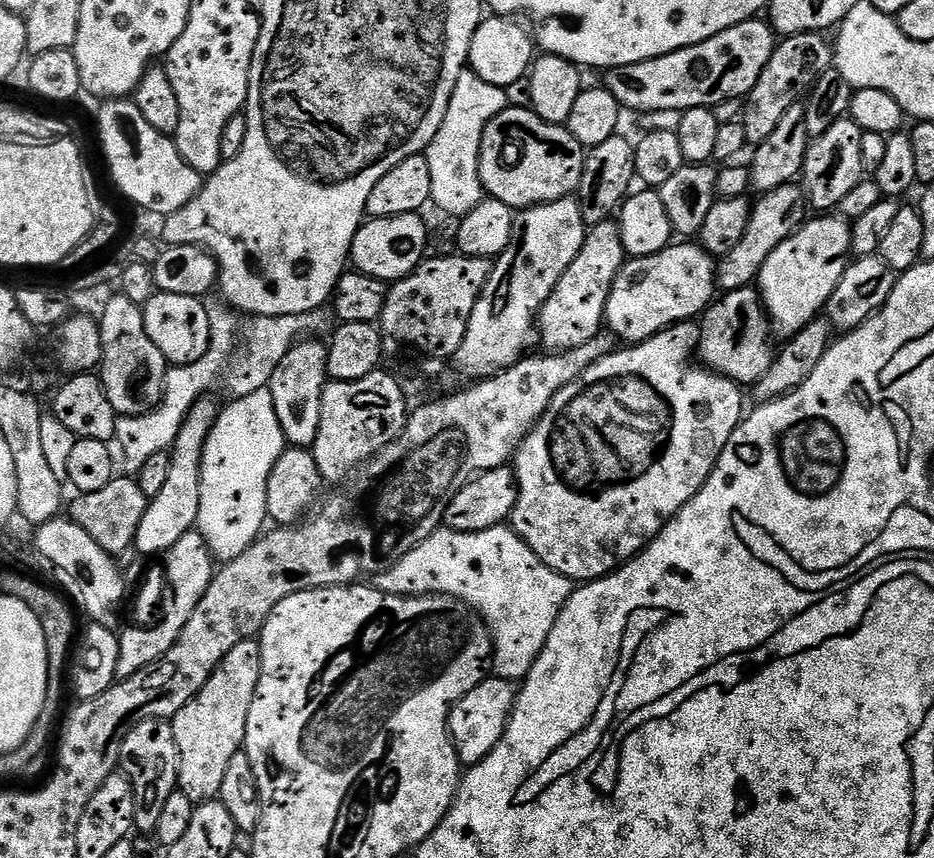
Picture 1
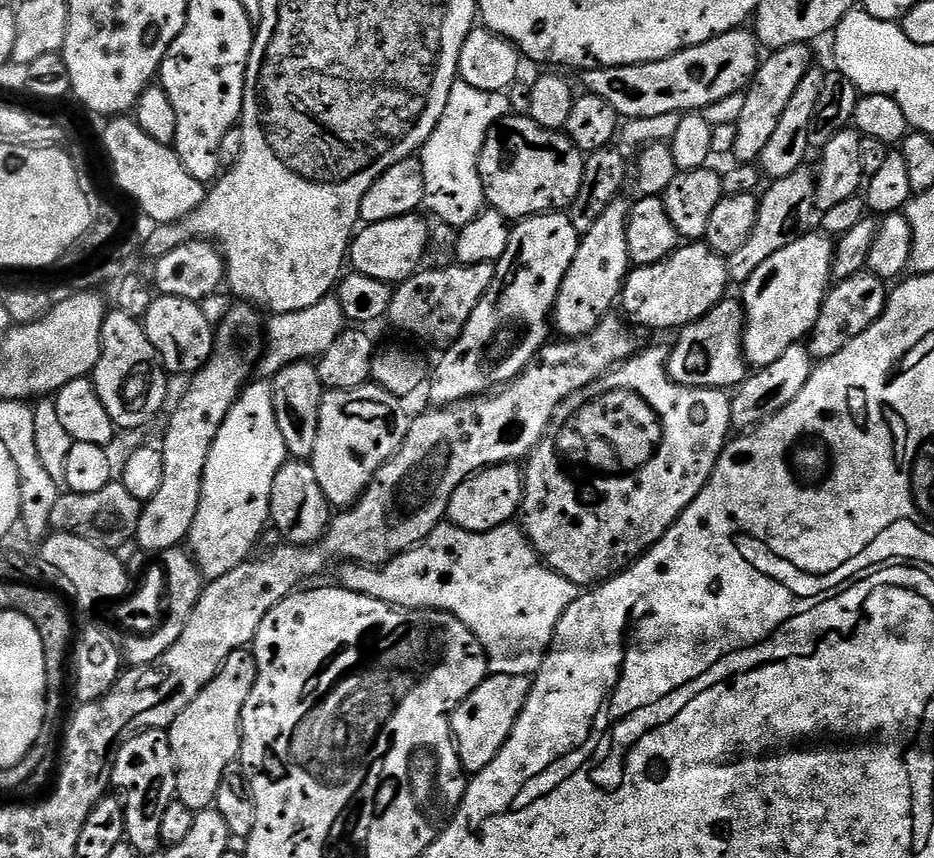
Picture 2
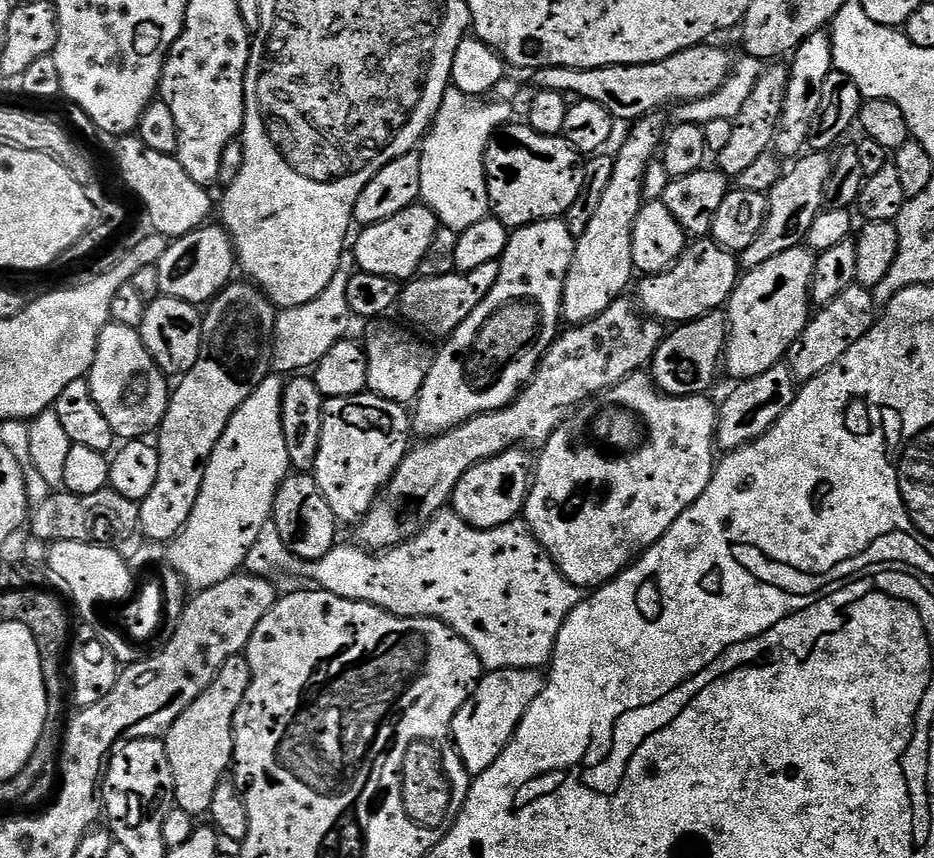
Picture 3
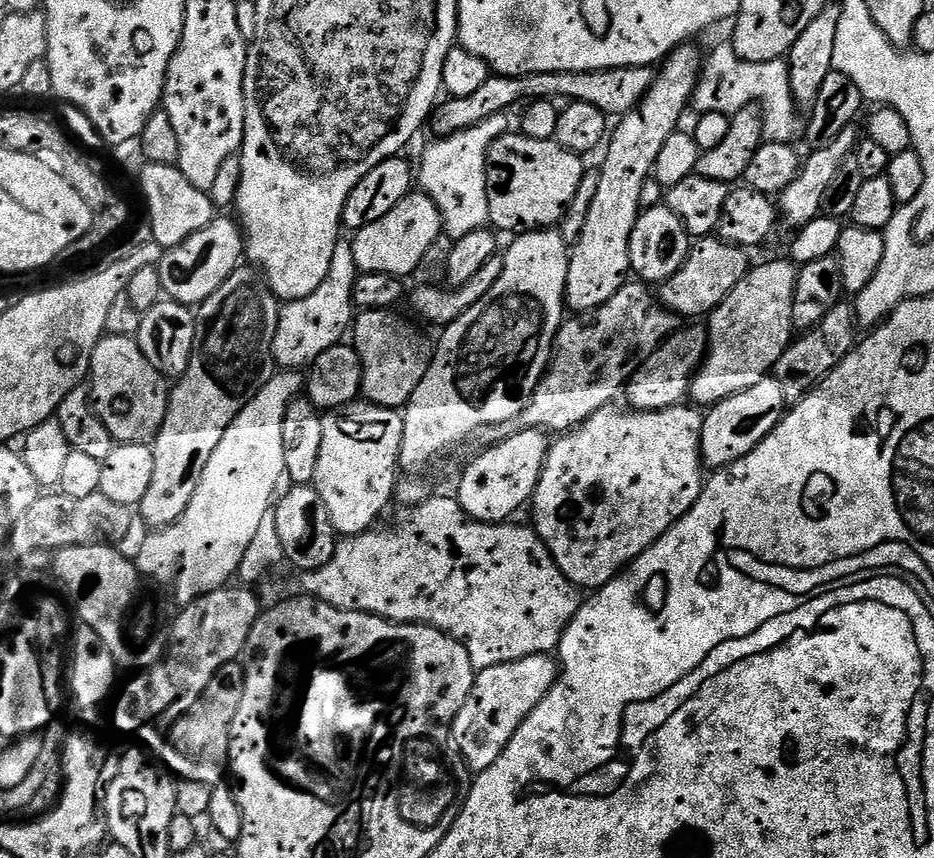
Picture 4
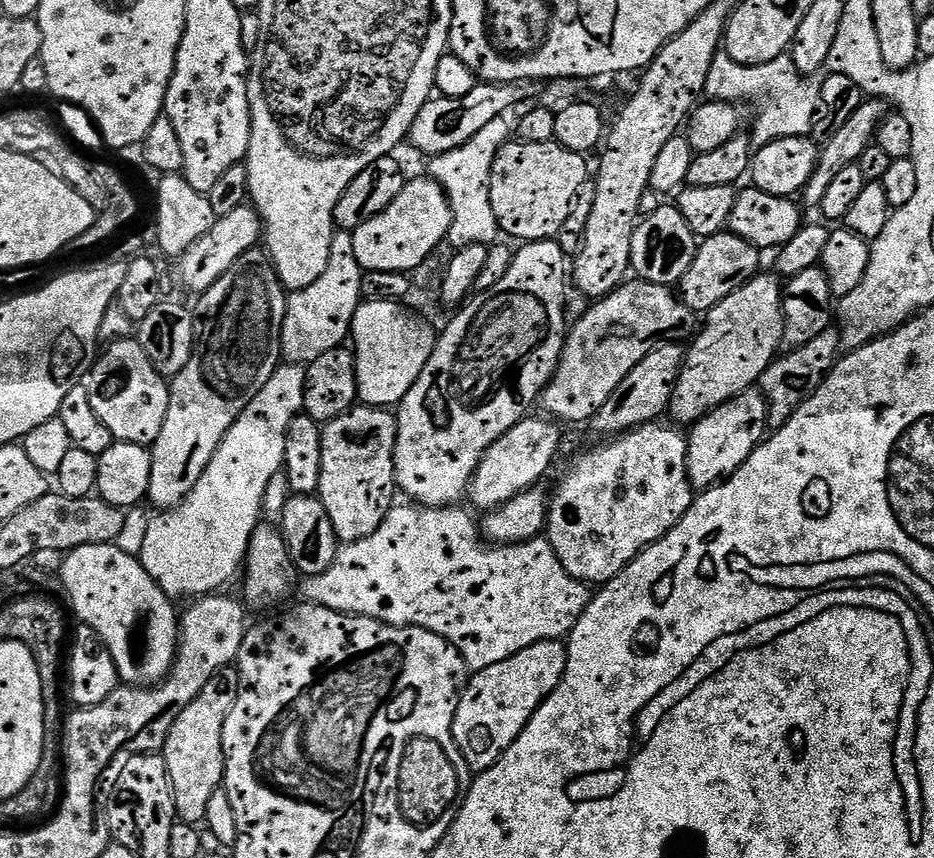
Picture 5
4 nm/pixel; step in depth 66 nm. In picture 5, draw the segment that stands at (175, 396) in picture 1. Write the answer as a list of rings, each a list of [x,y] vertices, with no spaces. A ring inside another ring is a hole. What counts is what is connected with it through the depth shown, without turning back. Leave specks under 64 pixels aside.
[[[337,251],[319,282],[301,292],[292,292],[287,297],[280,335],[280,351],[287,363],[307,366],[322,358],[322,354],[341,347],[349,339],[354,308],[344,299],[351,288],[359,289],[361,284],[362,272],[356,259],[347,251]]]

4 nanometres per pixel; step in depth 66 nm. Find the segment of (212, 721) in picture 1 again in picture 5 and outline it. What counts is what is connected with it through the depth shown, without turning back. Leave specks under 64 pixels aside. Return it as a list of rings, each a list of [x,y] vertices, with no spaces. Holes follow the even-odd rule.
[[[229,666],[219,676],[206,682],[198,698],[194,698],[194,702],[190,702],[190,706],[178,714],[166,738],[162,755],[168,771],[172,799],[176,801],[176,814],[183,823],[199,825],[205,819],[211,796],[221,787],[224,779],[224,744],[221,742],[221,734],[237,692],[236,670]]]

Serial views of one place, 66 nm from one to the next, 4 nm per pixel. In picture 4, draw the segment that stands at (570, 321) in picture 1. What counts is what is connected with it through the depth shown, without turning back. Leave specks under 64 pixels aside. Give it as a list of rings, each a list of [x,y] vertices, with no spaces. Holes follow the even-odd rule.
[[[695,43],[675,48],[659,65],[650,90],[634,110],[619,117],[620,124],[611,129],[604,165],[598,168],[598,188],[576,244],[568,258],[568,290],[566,304],[573,313],[590,312],[602,306],[630,276],[630,234],[641,214],[642,186],[653,175],[656,159],[666,146],[666,138],[681,127],[680,119],[690,108],[696,84],[700,80],[705,57]]]

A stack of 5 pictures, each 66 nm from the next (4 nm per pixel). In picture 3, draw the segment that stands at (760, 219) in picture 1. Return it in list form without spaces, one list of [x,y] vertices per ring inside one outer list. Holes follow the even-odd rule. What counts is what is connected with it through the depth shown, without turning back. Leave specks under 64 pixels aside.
[[[809,151],[793,163],[797,164],[789,172],[787,169],[781,175],[779,182],[767,193],[768,213],[764,228],[752,244],[739,253],[738,263],[741,269],[762,266],[762,262],[770,262],[770,258],[778,258],[778,254],[805,243],[814,218],[824,208],[824,187],[830,178],[832,162],[833,157],[828,152]]]

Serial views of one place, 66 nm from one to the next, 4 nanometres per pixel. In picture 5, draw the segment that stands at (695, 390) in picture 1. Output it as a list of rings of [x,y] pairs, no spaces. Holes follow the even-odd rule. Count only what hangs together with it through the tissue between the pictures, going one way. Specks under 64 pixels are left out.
[[[660,422],[641,424],[639,428],[633,428],[631,432],[625,432],[607,442],[600,442],[597,448],[582,453],[569,466],[568,473],[557,482],[556,493],[553,494],[552,500],[550,496],[550,503],[546,508],[546,539],[552,543],[552,549],[555,550],[558,562],[564,567],[566,574],[570,574],[576,580],[583,580],[589,586],[603,586],[609,580],[613,580],[631,560],[636,559],[652,544],[657,544],[688,513],[688,508],[694,499],[694,489],[688,478],[688,442],[685,433],[679,427],[671,427],[663,428]]]

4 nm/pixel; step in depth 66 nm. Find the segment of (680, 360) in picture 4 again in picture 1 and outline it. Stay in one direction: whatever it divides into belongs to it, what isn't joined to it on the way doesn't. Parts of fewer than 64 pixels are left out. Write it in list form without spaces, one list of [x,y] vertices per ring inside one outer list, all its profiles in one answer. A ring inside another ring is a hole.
[[[751,287],[723,293],[708,305],[699,321],[699,363],[717,376],[733,380],[735,384],[755,386],[770,370],[774,359],[774,348],[768,345],[768,332],[770,333],[770,321]]]

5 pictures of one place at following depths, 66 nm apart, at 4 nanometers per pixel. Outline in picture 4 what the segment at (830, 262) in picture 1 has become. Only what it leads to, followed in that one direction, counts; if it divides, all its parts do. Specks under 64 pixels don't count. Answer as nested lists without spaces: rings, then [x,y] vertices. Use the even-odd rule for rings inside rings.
[[[791,259],[772,260],[769,264],[760,264],[753,267],[730,290],[730,294],[707,317],[708,352],[704,362],[696,371],[696,377],[690,381],[690,400],[696,406],[711,406],[724,400],[728,396],[738,394],[773,371],[775,364],[794,340],[794,325],[792,323],[792,303],[796,293],[796,277],[798,268]]]

